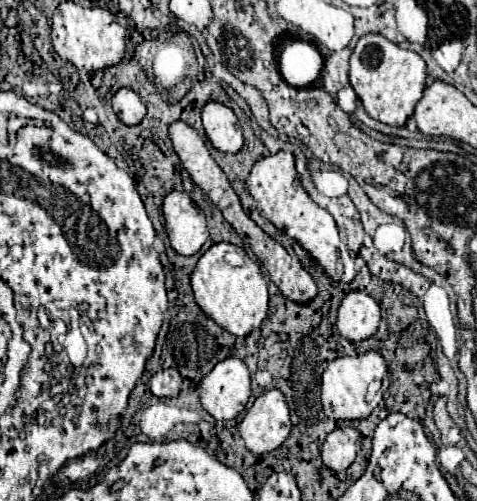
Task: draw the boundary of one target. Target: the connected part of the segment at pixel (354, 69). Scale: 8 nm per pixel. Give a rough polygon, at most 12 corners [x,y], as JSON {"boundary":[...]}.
{"boundary":[[380,33],[350,55],[366,113],[402,127],[426,87],[426,63]]}

